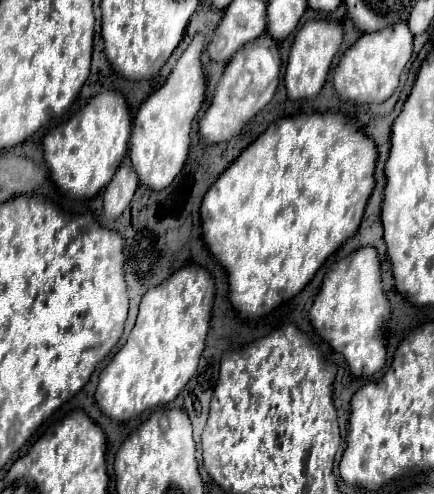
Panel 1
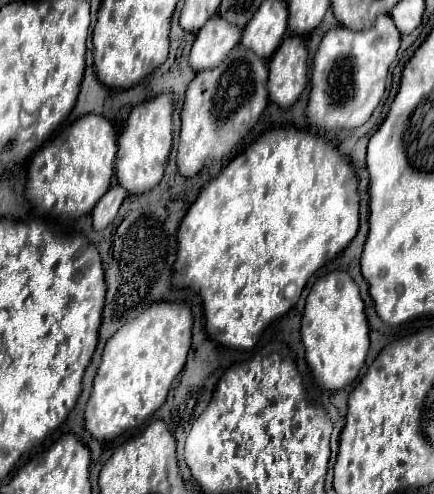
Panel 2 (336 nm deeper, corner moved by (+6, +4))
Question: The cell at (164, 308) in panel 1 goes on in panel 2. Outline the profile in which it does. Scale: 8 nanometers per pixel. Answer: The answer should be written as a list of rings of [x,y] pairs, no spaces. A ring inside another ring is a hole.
[[[154,304],[154,308],[146,308],[140,312],[110,344],[106,344],[106,352],[102,354],[102,364],[94,378],[94,388],[86,402],[86,430],[100,442],[108,442],[118,438],[122,432],[142,426],[148,416],[152,416],[166,400],[170,384],[180,374],[186,364],[186,354],[190,350],[190,336],[192,336],[192,312],[184,304]]]

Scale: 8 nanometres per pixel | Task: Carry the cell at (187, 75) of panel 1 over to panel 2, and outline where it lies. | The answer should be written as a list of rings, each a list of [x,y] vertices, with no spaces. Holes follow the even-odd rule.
[[[160,94],[152,100],[146,100],[132,108],[128,122],[118,138],[118,154],[116,154],[116,180],[128,194],[144,194],[158,186],[162,180],[168,154],[172,148],[172,98],[170,94]]]

